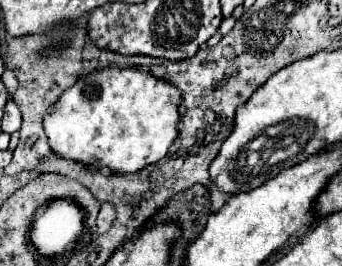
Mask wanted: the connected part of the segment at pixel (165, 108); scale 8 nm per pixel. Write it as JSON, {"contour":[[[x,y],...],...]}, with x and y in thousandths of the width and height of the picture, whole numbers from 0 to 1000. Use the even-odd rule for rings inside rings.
{"contour":[[[304,256],[263,271],[199,331],[170,383],[129,429],[129,496],[152,571],[175,594],[199,594],[269,632],[322,632],[333,654],[386,654],[439,617],[456,617],[485,586],[491,556],[520,511],[520,391],[532,361],[515,323],[485,301],[450,293],[439,271],[398,256]]]}

